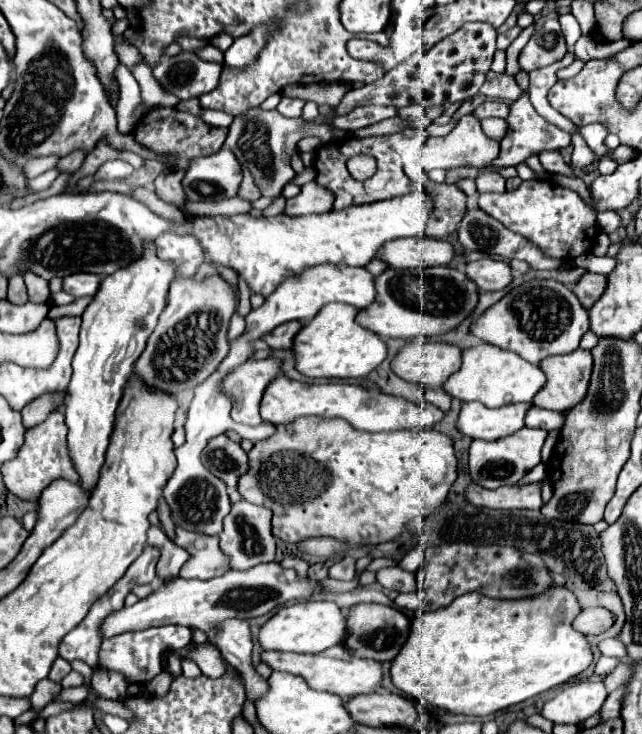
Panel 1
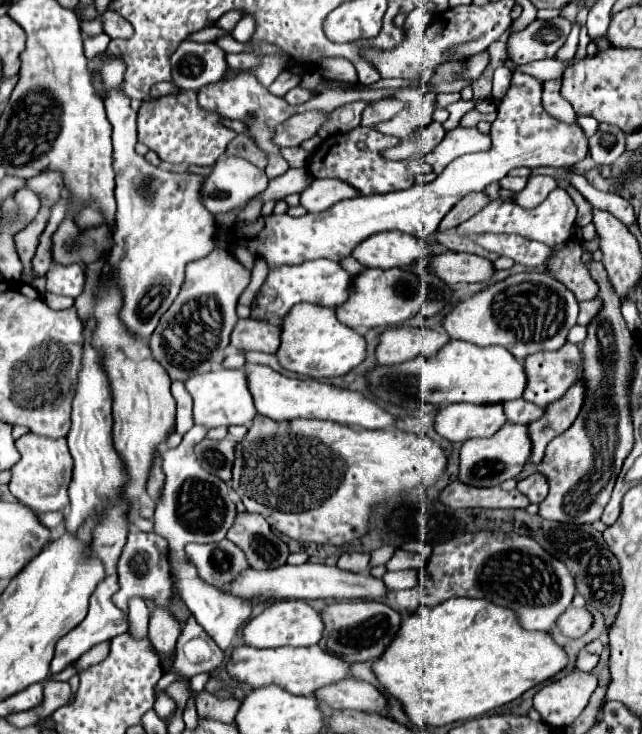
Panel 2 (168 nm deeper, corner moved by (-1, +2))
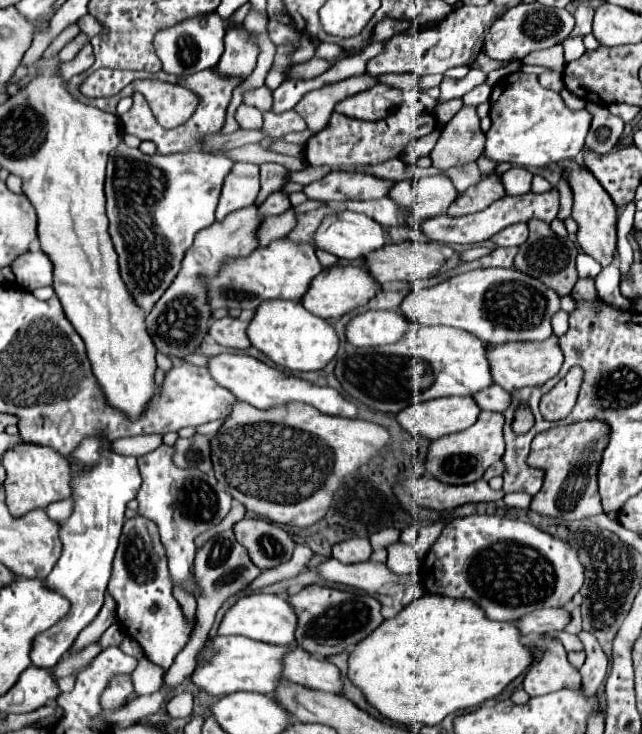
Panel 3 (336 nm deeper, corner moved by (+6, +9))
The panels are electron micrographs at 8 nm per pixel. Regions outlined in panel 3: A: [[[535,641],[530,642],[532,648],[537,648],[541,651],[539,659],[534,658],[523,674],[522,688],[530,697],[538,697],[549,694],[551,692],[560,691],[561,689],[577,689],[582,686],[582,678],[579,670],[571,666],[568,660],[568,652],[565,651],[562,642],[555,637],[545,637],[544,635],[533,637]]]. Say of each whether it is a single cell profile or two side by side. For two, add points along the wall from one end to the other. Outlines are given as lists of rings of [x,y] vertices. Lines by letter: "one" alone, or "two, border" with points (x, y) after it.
A: one

